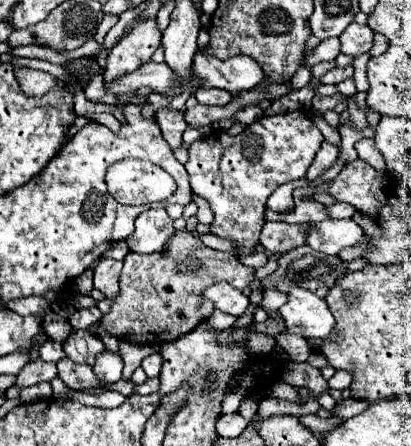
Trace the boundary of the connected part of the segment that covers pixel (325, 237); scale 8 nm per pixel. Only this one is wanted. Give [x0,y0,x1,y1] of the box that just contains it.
[306,219,364,255]

